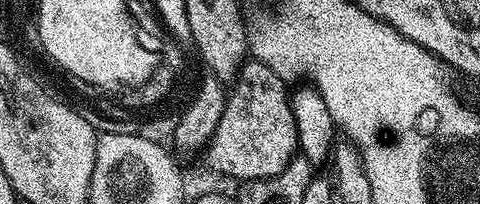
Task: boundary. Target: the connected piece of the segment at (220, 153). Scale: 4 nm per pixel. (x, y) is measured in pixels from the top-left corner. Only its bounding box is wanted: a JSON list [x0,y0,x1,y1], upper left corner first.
[205,59,299,183]

